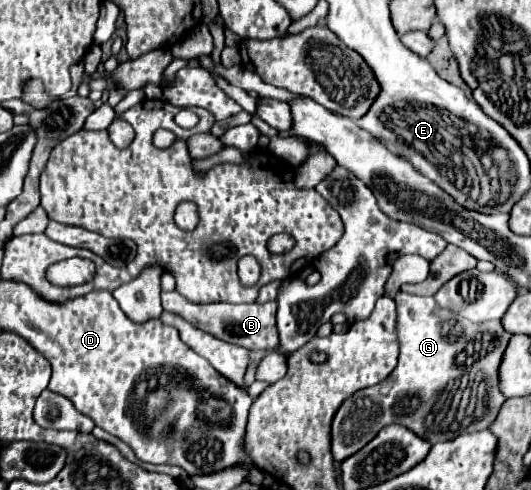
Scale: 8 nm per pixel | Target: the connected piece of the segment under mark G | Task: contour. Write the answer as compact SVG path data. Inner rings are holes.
M401 291L395 295L395 303L399 363L383 383L355 391L339 407L331 425L331 453L335 463L365 447L391 423L407 427L431 445L487 429L505 401L497 387L497 365L511 335L503 331L499 321L477 325L437 307L433 297L417 297ZM423 415L427 415L427 431L423 431Z

